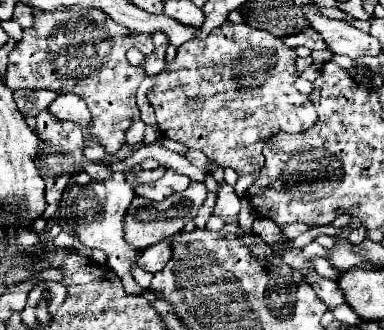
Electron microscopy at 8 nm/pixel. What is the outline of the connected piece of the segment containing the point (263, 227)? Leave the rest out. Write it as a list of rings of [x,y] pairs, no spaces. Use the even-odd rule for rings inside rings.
[[[256,218],[252,224],[252,232],[258,234],[266,244],[272,244],[274,240],[284,240],[284,246],[288,244],[288,238],[280,232],[280,226],[266,218]]]

